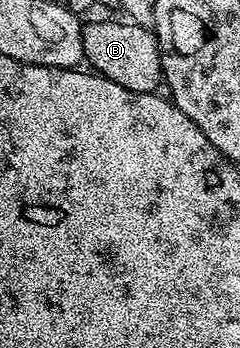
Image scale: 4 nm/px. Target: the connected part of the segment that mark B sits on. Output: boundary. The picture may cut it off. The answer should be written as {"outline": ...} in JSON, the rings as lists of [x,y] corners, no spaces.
{"outline":[[[131,21],[85,22],[82,28],[82,52],[85,62],[99,75],[136,93],[157,92],[162,78],[162,58],[153,30]]]}

